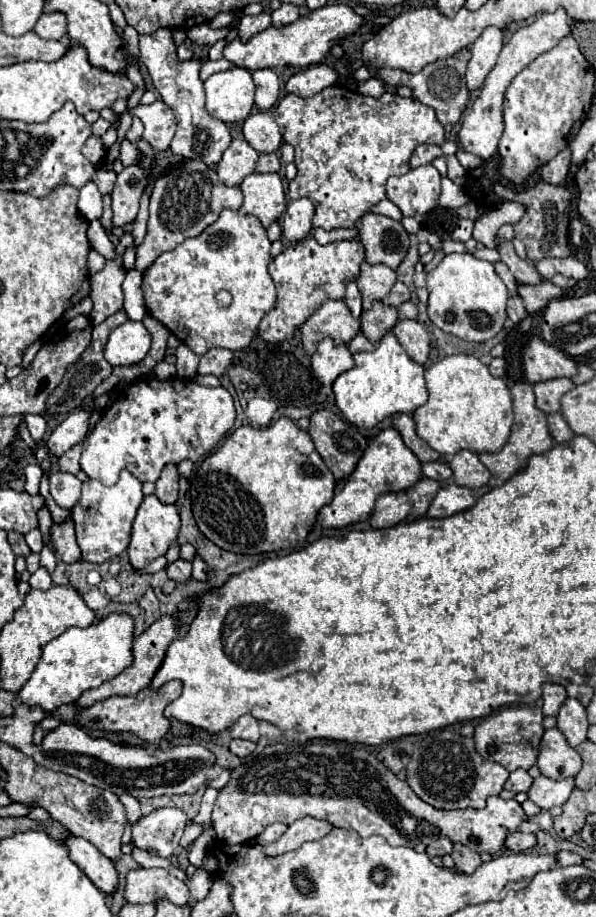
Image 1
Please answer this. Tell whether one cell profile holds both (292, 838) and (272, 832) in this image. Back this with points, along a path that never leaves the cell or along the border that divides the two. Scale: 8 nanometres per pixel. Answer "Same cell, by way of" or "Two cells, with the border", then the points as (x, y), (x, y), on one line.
Two cells, with the border (262, 846), (269, 845), (269, 843), (274, 843), (277, 839), (280, 839), (281, 835), (287, 830), (287, 826)

